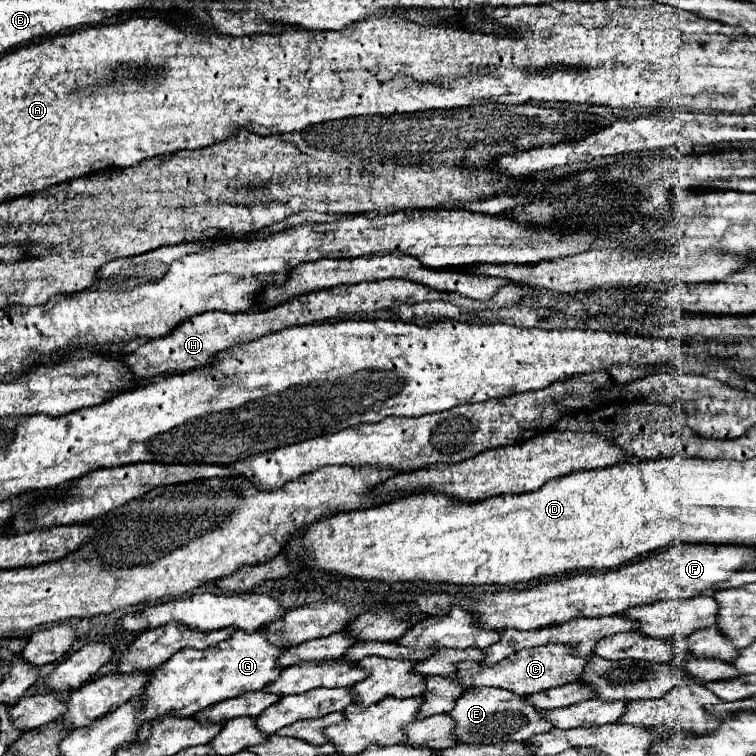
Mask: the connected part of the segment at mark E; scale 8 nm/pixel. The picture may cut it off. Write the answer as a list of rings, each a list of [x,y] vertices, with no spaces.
[[[486,687],[480,691],[468,691],[464,695],[458,697],[454,709],[448,713],[452,715],[454,721],[454,729],[452,729],[452,737],[456,739],[456,743],[508,743],[508,741],[524,741],[530,739],[536,733],[544,733],[550,731],[552,725],[544,719],[542,715],[544,711],[538,711],[534,707],[530,707],[524,697],[512,695],[504,689],[496,689],[496,687]]]

